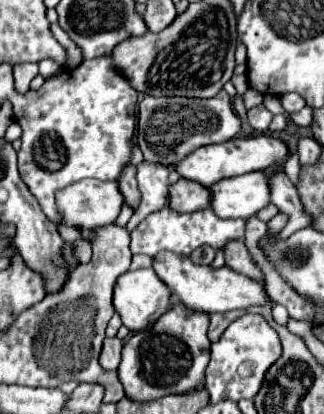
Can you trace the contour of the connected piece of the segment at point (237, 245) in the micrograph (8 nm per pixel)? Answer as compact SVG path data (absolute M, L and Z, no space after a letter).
M230 241L230 245L224 247L224 255L226 255L226 263L232 265L234 271L242 275L250 275L250 279L258 281L264 287L264 273L258 267L258 263L254 263L250 251L242 241Z

